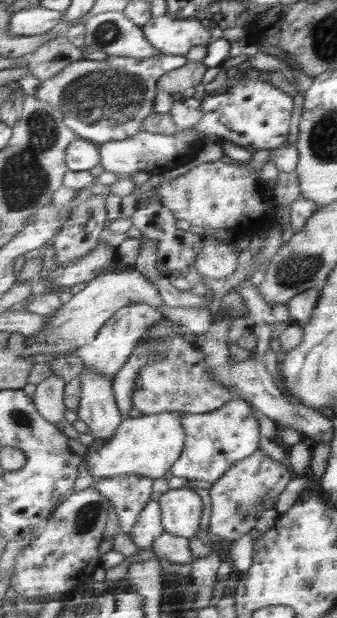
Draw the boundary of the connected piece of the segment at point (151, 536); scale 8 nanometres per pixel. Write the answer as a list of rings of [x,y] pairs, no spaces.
[[[151,501],[144,509],[138,525],[132,531],[133,542],[141,549],[152,549],[156,541],[166,533],[163,517],[163,508],[160,501]]]

